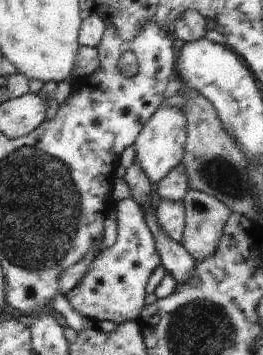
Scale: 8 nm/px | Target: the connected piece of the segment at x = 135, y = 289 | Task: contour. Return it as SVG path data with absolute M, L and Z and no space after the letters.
M127 195L113 201L116 210L118 235L115 244L104 248L86 269L83 277L66 298L75 312L89 318L96 325L113 320L117 325L137 320L145 304L145 288L153 271L160 265L154 236L144 219L144 212L135 199Z

